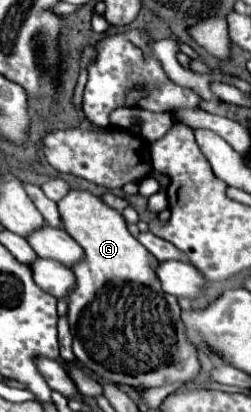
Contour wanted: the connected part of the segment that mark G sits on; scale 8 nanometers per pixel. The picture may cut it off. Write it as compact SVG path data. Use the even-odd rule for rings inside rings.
M70 189L68 195L58 201L58 213L66 233L84 249L84 259L72 265L76 285L68 293L68 321L76 359L102 379L112 379L114 383L146 387L160 387L174 381L190 383L200 371L198 351L186 341L176 297L162 291L154 273L158 261L130 235L124 217L86 189Z

